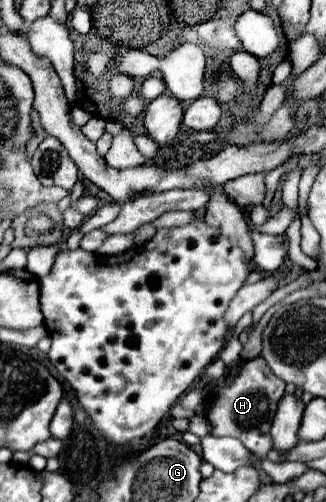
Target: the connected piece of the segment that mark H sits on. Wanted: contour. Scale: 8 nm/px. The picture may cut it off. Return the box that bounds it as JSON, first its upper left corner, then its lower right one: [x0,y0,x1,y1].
[208,357,286,459]

